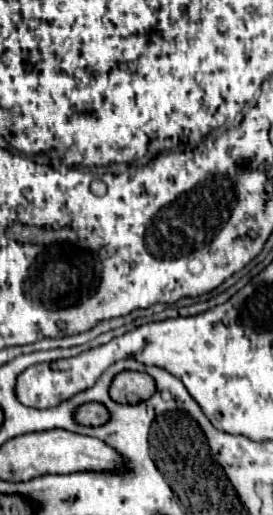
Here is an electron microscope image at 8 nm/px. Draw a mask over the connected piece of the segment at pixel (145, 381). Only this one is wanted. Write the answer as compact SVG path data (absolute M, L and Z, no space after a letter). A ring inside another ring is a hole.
M124 371L118 373L110 385L110 397L116 403L140 403L156 393L156 383L148 373Z

